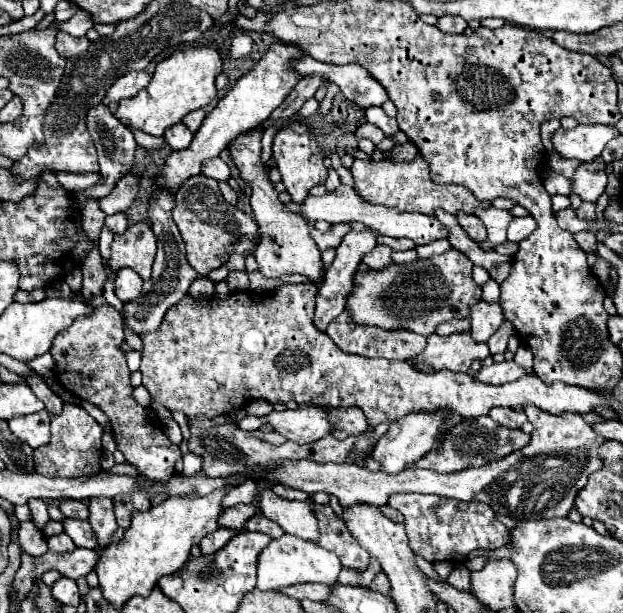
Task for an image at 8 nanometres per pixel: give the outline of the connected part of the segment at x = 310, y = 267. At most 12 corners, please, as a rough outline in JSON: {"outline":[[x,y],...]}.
{"outline":[[262,127],[230,143],[252,185],[258,273],[322,275],[306,219],[288,211],[260,163]]}

